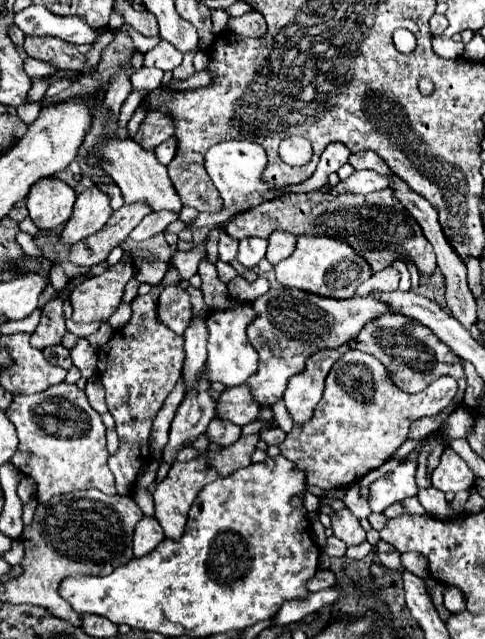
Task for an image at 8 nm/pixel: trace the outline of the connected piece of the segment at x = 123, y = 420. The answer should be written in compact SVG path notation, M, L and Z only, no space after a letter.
M168 265L162 283L152 285L148 295L132 299L132 319L118 329L112 339L98 349L98 373L106 389L106 403L116 419L116 431L120 437L120 449L108 459L108 467L116 477L118 495L128 495L136 483L142 465L148 461L148 437L152 421L170 395L178 379L182 377L184 363L184 339L172 333L158 317L158 297L164 285L178 285L180 273Z

